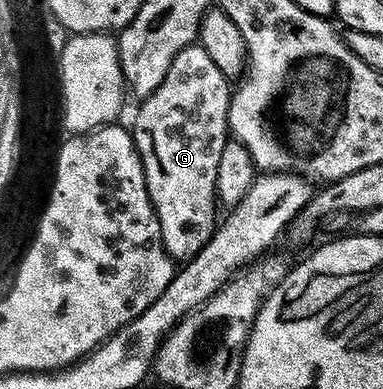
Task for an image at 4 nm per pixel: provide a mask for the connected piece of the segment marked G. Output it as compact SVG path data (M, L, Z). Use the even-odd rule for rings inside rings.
M199 42L186 46L186 50L182 50L178 55L176 55L168 74L170 79L164 80L162 86L158 86L156 92L151 92L149 96L143 97L143 99L139 101L140 109L137 110L136 117L133 118L132 124L130 123L130 131L132 133L134 146L140 155L142 170L144 171L144 177L146 178L146 190L150 194L150 202L154 206L154 214L160 223L162 240L166 246L166 250L171 254L173 261L187 262L191 260L193 256L198 254L198 250L202 250L206 246L206 242L218 227L218 217L216 218L216 210L218 211L216 179L218 178L218 164L222 145L220 131L223 133L226 128L226 113L228 110L230 92L229 89L224 89L226 77L222 74L222 70L218 70L214 58L210 58L210 54L206 54L206 50L201 44L199 44Z

